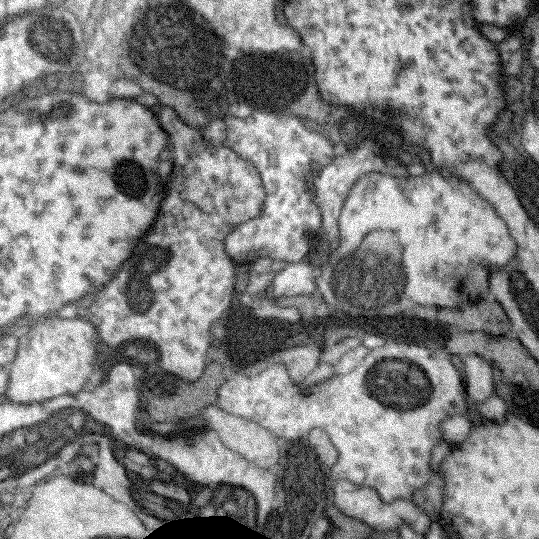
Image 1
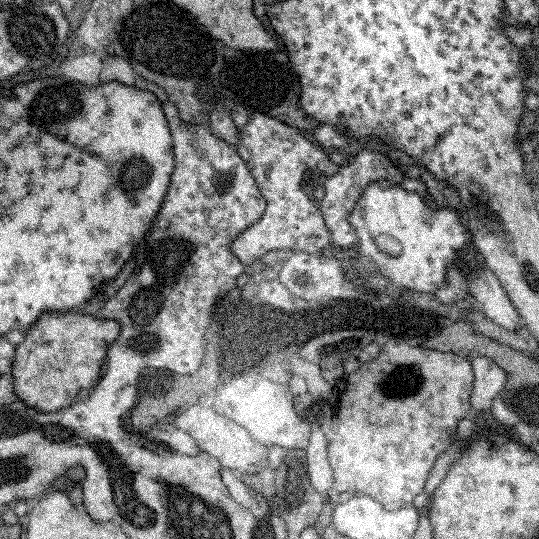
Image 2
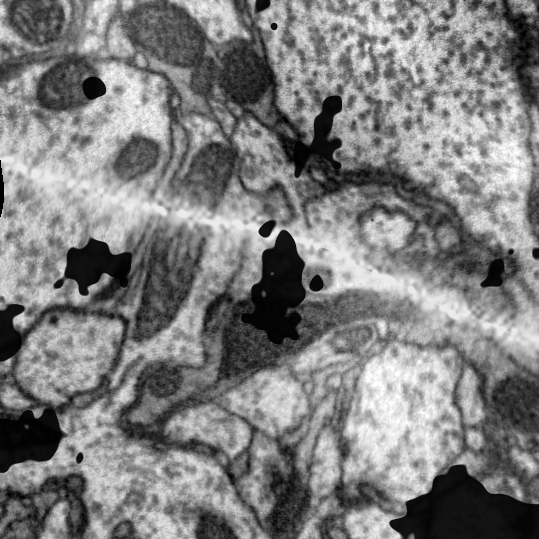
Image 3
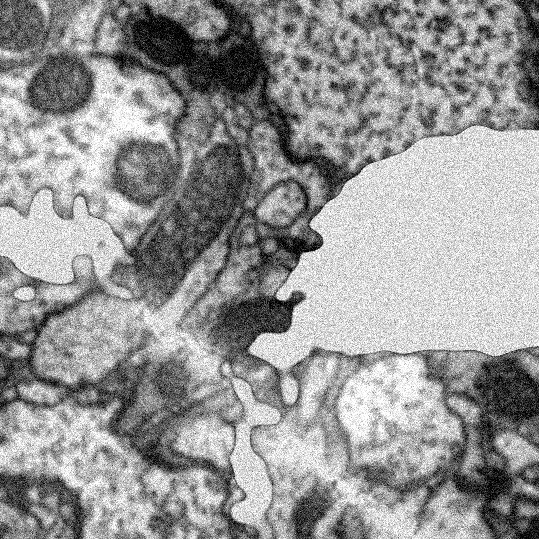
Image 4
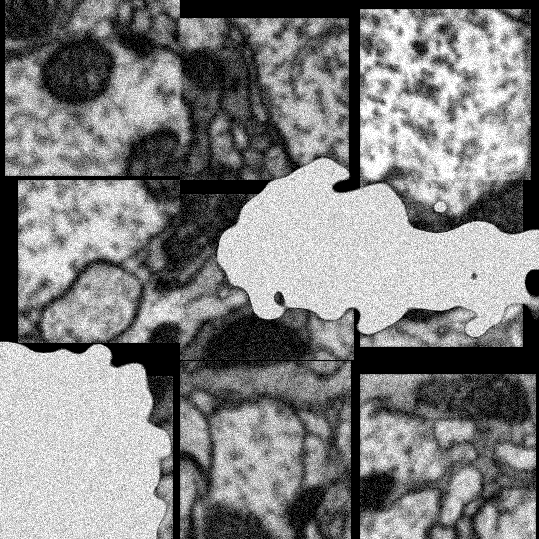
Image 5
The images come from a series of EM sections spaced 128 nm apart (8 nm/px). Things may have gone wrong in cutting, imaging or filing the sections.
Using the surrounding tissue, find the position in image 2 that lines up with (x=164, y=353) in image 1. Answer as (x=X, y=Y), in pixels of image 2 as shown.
(x=161, y=354)

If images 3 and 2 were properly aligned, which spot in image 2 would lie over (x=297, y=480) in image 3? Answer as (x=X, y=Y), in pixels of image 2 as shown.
(x=294, y=481)

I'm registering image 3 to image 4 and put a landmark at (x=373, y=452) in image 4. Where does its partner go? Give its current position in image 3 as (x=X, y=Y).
(x=381, y=463)

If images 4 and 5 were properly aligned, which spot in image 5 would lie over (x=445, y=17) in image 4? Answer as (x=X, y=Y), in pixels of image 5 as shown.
(x=448, y=42)

